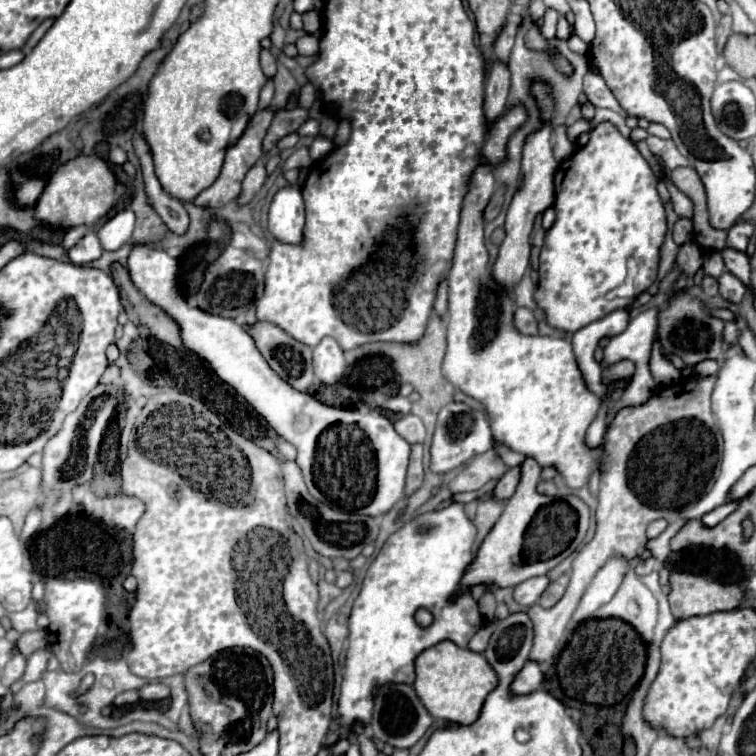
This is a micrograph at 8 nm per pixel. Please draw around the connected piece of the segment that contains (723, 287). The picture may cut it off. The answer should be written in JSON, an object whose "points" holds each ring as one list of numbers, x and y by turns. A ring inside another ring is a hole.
{"points":[[725,272,725,274,719,278,719,294,721,294,725,300,733,302,733,304,739,304,739,302,743,300,745,290,747,290,745,284,743,284,739,278,735,278,733,274,729,274,729,272]]}

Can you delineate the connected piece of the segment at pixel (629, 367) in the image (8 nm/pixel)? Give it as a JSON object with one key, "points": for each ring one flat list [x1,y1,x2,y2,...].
{"points":[[623,360,623,362,617,362,617,364,609,366,607,370,603,370,603,380,605,380,605,384,609,384,615,378,633,376,633,372,635,372,635,364,629,360]]}

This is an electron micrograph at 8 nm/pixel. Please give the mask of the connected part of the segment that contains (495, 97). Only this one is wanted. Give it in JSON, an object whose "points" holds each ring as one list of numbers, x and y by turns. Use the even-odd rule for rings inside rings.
{"points":[[495,60,485,82,483,110,485,110,487,126,491,126,501,116,507,102,507,92,509,92,509,68,499,60]]}

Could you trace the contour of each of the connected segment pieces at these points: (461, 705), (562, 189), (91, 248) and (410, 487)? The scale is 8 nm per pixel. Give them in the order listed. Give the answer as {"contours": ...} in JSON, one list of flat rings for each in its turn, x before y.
{"contours":[[[439,642,433,648,421,652,415,660,415,690,421,698,423,706,429,710,433,718,443,718,455,724,471,724,477,720,481,704,497,688,497,674,489,666,483,654,471,652,467,648,459,648,453,642]],[[601,122,589,132,589,142,563,160,565,174,555,188,555,222,545,232,545,242,539,254,539,282,535,286,535,302,545,312,547,324,555,330,577,332,583,326,605,318,613,310,627,308,629,298,607,300,605,294,619,288,627,278,627,260,635,256,639,264,637,294,647,290,657,278,659,246,667,232,663,202,657,194,657,180,649,162,639,154,635,144,621,136,611,122]],[[87,232,75,246,67,248,67,256,73,264,91,264,93,260,97,260,101,256,103,248,97,240,95,232]],[[415,444,411,448,411,462,407,470,407,482,405,482,405,496,415,494,423,486,423,446]]]}

